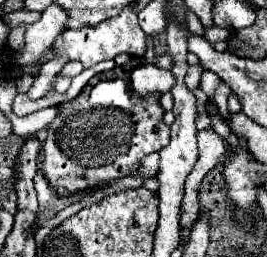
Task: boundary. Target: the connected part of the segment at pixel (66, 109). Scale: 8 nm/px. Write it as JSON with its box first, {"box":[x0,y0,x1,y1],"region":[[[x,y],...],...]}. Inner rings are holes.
{"box":[39,93,169,195],"region":[[[149,93],[149,95],[133,95],[131,105],[127,109],[119,107],[93,107],[89,101],[79,101],[75,97],[73,101],[59,103],[57,105],[57,117],[45,131],[45,141],[39,151],[39,171],[47,179],[47,183],[53,189],[65,189],[69,195],[93,191],[105,185],[111,185],[115,179],[133,175],[141,167],[141,159],[149,153],[155,153],[163,149],[169,141],[169,125],[163,123],[165,111],[159,105],[161,93]]]}

